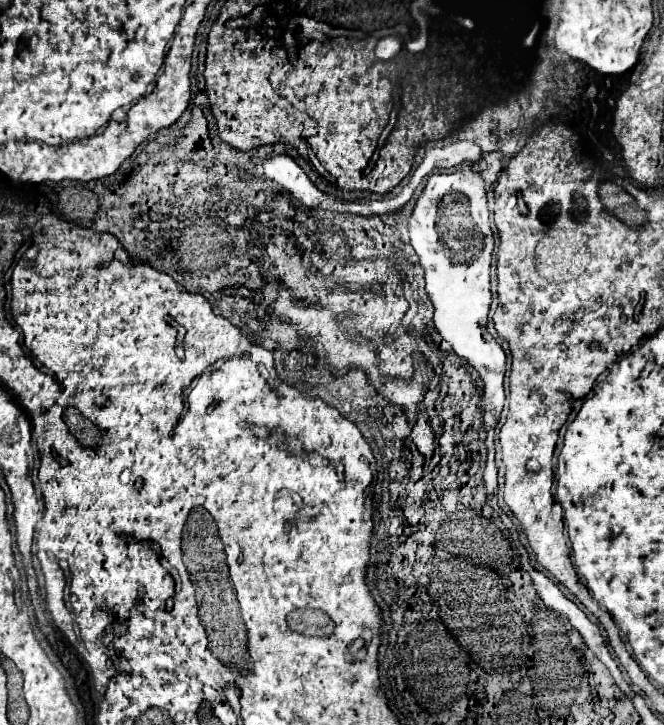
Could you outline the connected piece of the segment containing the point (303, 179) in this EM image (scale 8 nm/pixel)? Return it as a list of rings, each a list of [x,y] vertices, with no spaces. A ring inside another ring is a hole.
[[[286,154],[266,160],[264,162],[264,174],[270,180],[274,180],[276,184],[280,184],[282,188],[286,188],[296,200],[300,200],[308,208],[330,210],[330,206],[334,204],[334,198],[322,194],[316,188],[316,184],[310,182],[306,172]]]

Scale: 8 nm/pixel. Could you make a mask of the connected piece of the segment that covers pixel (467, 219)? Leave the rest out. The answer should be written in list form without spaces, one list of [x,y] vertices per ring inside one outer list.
[[[464,168],[452,174],[432,174],[414,214],[410,218],[410,244],[416,250],[422,268],[426,270],[426,294],[434,306],[434,328],[444,342],[450,342],[454,352],[464,358],[482,378],[484,390],[478,406],[484,412],[488,460],[484,482],[490,494],[498,488],[498,470],[494,466],[494,428],[504,406],[504,372],[507,356],[500,344],[486,330],[486,316],[492,302],[490,292],[490,256],[494,236],[486,206],[486,188],[478,172]]]

